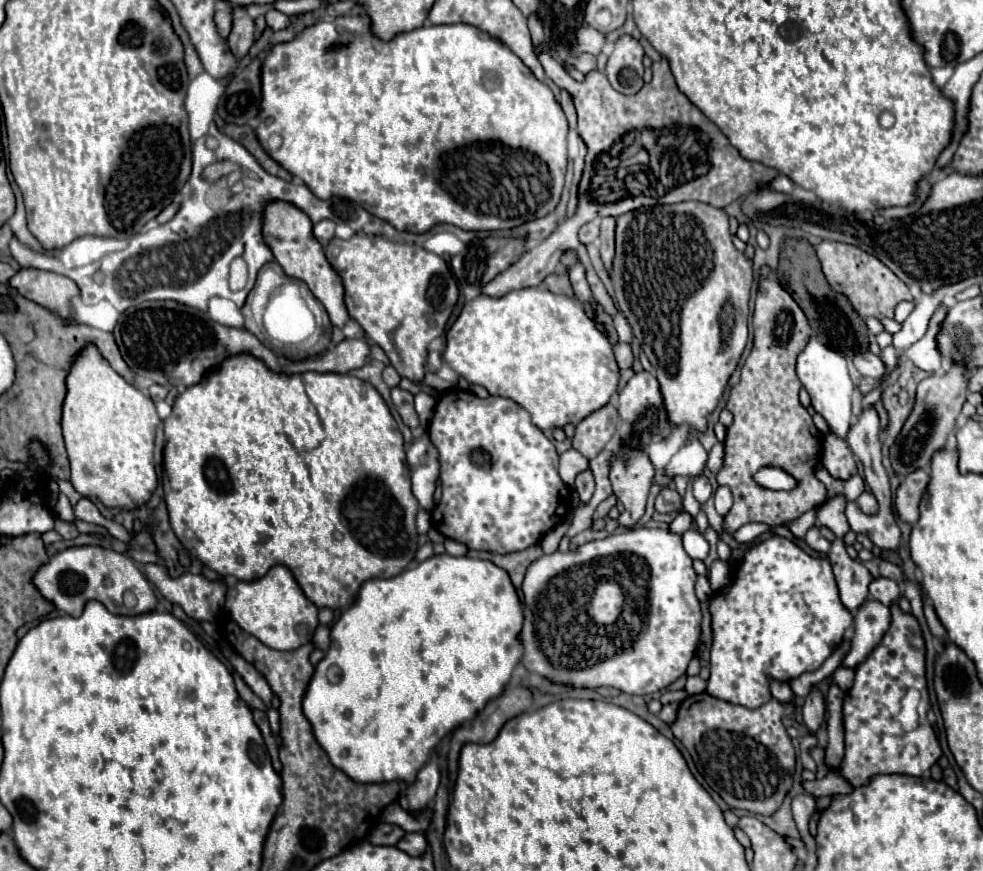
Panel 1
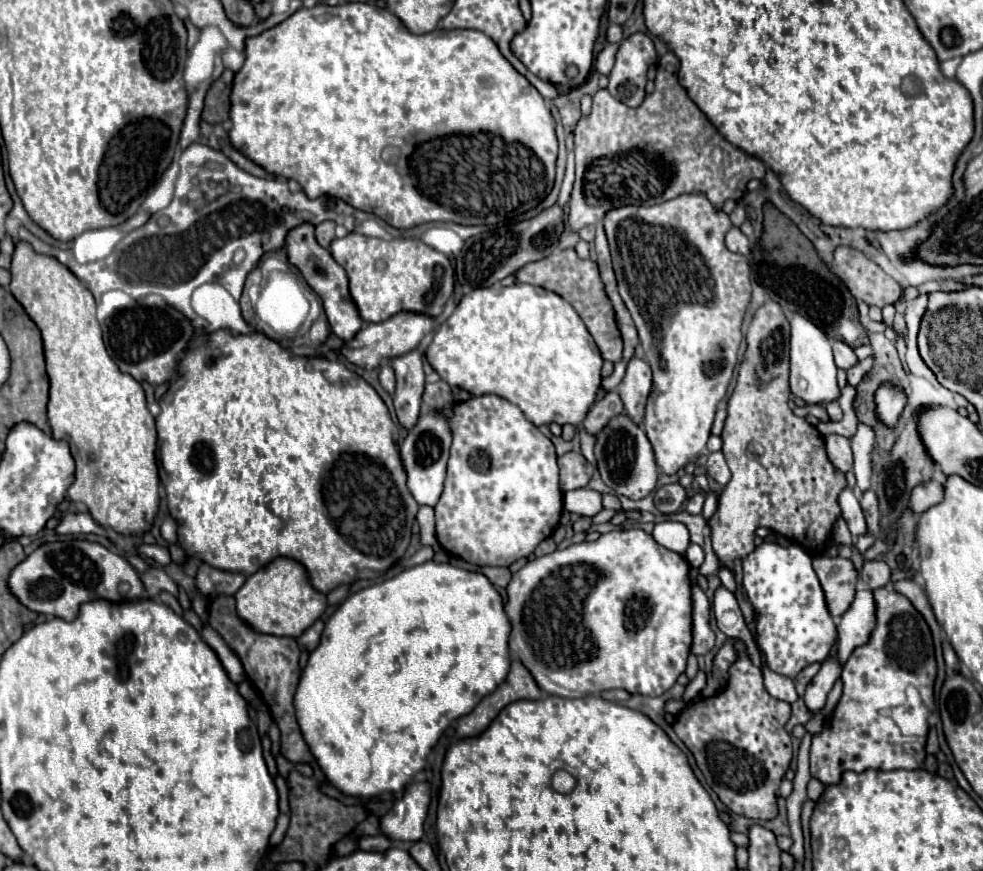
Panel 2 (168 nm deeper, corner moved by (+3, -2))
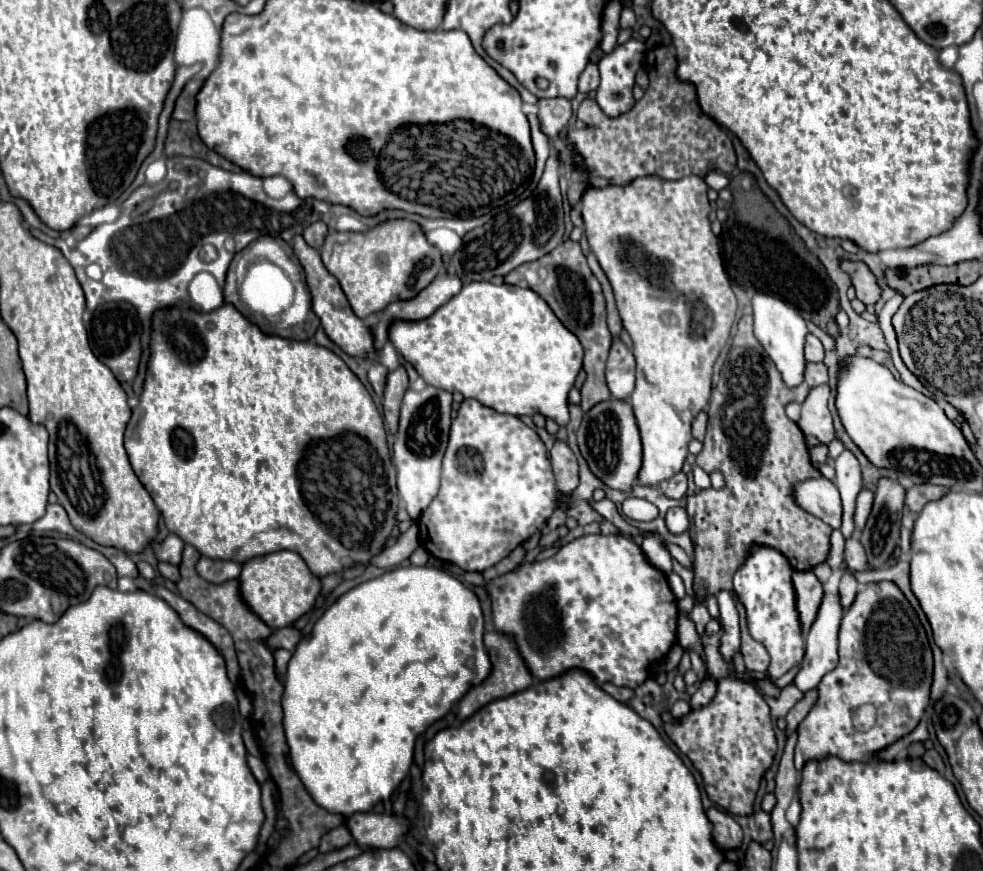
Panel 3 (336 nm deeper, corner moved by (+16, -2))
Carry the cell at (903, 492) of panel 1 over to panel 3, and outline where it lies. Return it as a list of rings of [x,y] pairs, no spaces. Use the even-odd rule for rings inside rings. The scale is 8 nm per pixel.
[[[924,483],[924,485],[914,485],[908,489],[906,493],[906,505],[910,511],[918,513],[928,501],[934,501],[934,499],[940,499],[940,495],[944,495],[948,489],[946,487],[932,487],[930,483]]]

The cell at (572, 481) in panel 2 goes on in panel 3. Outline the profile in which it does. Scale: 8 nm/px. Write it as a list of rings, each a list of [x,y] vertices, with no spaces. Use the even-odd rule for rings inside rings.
[[[556,441],[550,451],[550,463],[556,477],[556,487],[562,493],[572,493],[578,487],[578,461],[570,447],[562,441]]]

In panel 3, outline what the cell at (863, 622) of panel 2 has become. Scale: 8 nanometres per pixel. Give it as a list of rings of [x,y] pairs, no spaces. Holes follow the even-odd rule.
[[[842,573],[842,583],[840,583],[840,605],[842,605],[842,609],[848,609],[854,603],[856,591],[858,591],[858,583],[856,583],[854,575]]]

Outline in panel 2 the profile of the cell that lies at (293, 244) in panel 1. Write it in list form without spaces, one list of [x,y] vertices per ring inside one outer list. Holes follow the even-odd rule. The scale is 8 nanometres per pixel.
[[[305,223],[305,225],[299,225],[295,229],[289,231],[287,235],[287,255],[289,255],[289,261],[299,267],[299,271],[303,273],[305,281],[311,285],[311,289],[323,299],[323,305],[325,305],[325,313],[327,313],[327,319],[329,319],[329,325],[333,329],[333,333],[343,339],[343,341],[349,341],[353,339],[353,335],[357,335],[357,331],[361,329],[363,325],[363,319],[357,311],[357,305],[355,301],[351,299],[351,293],[349,293],[349,281],[347,281],[347,273],[345,269],[331,257],[329,249],[321,247],[315,239],[315,227]]]

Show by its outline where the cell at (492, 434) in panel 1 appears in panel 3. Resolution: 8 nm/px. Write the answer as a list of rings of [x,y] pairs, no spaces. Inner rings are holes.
[[[464,399],[452,419],[440,491],[418,519],[420,545],[464,571],[482,573],[550,519],[558,507],[556,493],[548,451],[540,437],[518,417]]]

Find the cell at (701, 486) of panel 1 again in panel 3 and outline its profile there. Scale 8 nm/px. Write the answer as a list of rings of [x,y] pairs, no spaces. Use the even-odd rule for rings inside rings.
[[[672,507],[666,513],[666,525],[672,533],[684,533],[688,529],[688,513],[684,507]]]

